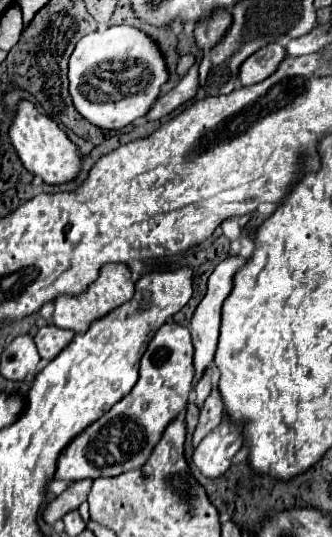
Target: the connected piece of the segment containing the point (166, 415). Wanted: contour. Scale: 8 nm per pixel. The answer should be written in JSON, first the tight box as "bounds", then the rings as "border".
{"bounds":[53,321,193,481],"border":[[[167,321],[155,331],[149,347],[139,363],[139,379],[129,395],[115,403],[91,427],[83,429],[59,455],[53,479],[79,481],[97,477],[117,477],[125,471],[139,469],[147,459],[165,427],[187,409],[189,393],[193,391],[193,345],[187,327]]]}

